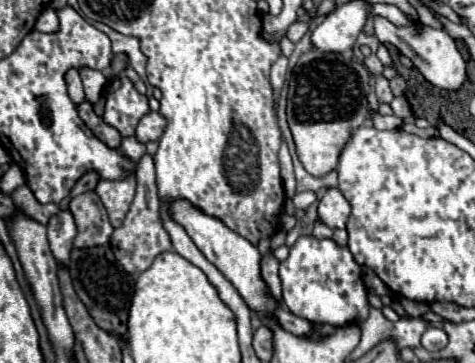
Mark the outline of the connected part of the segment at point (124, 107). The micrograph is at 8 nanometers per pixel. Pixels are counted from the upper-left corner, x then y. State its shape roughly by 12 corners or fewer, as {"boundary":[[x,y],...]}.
{"boundary":[[125,75],[105,101],[103,121],[121,137],[135,133],[149,113]]}

